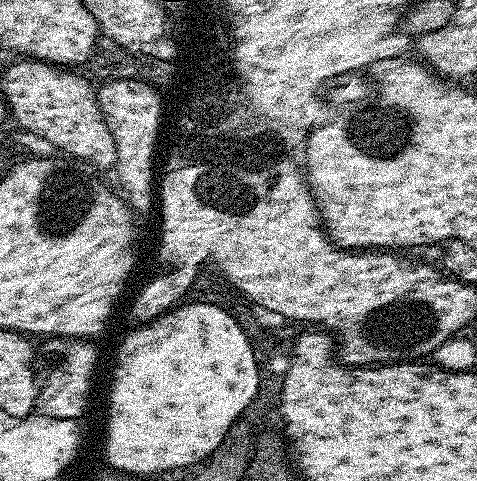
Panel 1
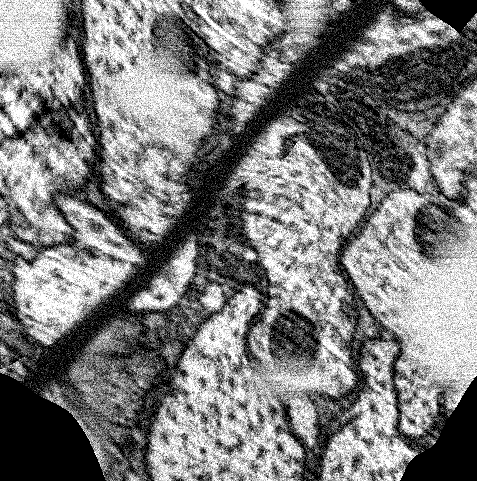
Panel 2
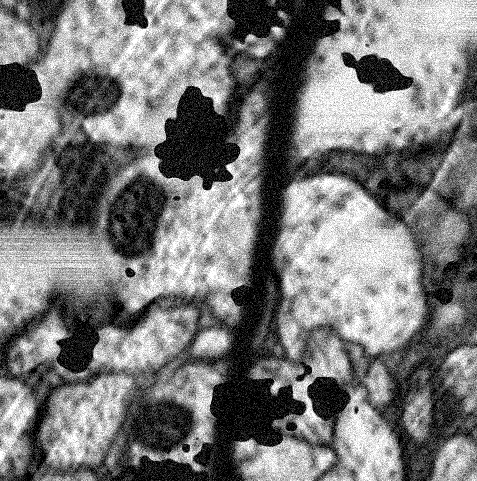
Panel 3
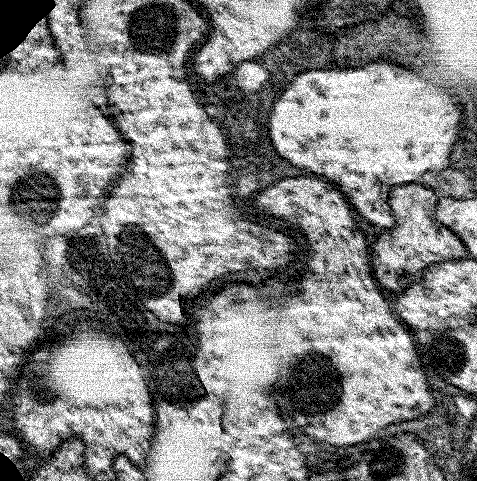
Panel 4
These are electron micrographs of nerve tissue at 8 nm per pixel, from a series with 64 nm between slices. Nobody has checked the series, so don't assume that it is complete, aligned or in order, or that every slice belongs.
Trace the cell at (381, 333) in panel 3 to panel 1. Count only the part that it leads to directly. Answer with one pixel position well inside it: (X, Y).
(171, 395)

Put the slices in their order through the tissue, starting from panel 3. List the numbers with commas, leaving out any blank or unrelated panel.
3, 1, 2, 4

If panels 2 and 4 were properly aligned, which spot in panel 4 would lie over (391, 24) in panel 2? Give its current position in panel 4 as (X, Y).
(85, 425)

